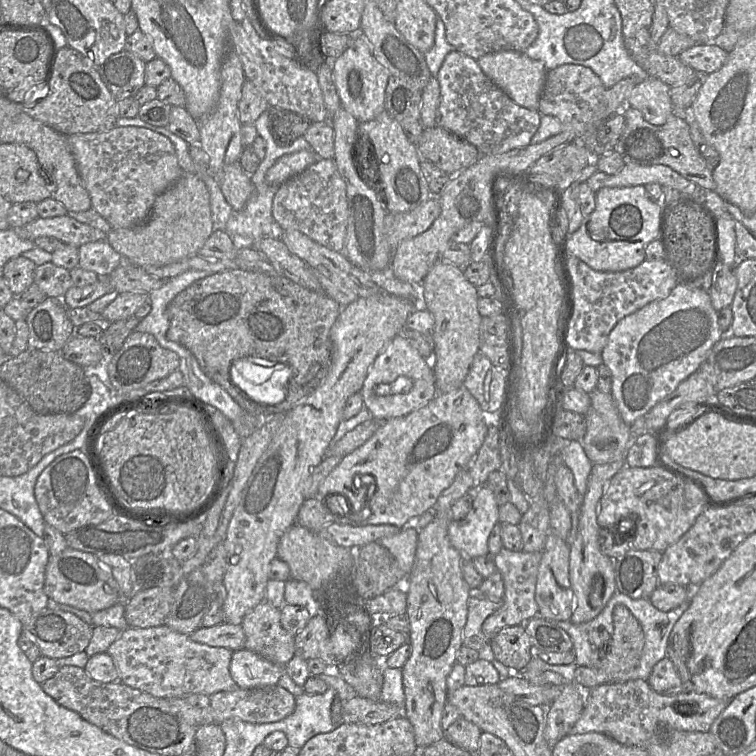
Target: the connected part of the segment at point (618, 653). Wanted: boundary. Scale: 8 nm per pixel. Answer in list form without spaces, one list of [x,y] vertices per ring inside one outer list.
[[[622,605],[613,610],[613,633],[606,645],[598,651],[598,659],[590,665],[577,666],[575,680],[582,689],[591,689],[604,681],[614,681],[634,670],[644,647],[644,633],[638,621]]]

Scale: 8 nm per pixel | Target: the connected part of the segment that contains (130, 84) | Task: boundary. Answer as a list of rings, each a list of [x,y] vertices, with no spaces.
[[[125,49],[111,55],[99,68],[99,74],[116,100],[133,98],[145,85],[146,63]]]

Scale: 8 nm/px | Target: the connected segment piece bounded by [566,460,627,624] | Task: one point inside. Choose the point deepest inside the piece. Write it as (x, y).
(592, 579)

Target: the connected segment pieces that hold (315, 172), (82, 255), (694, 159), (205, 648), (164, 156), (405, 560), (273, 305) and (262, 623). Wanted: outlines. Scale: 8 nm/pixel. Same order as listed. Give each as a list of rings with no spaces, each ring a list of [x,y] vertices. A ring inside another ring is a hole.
[[[322,159],[290,178],[276,190],[272,214],[280,230],[297,230],[318,244],[342,252],[348,222],[346,185],[334,159]]]
[[[107,240],[86,243],[78,248],[79,267],[98,276],[109,276],[124,258]]]
[[[630,106],[623,108],[619,114],[625,118],[625,127],[614,146],[625,164],[665,165],[696,185],[715,190],[712,169],[694,146],[688,124],[681,118],[670,116],[663,125],[656,126],[647,122],[642,113]]]
[[[167,625],[128,627],[107,650],[118,671],[119,681],[154,697],[172,699],[190,694],[236,691],[239,686],[230,675],[232,651],[193,641]]]
[[[116,126],[108,131],[68,135],[67,140],[92,208],[113,229],[144,223],[156,198],[184,174],[172,142],[146,128]]]
[[[401,527],[399,533],[383,537],[377,542],[390,551],[399,567],[409,575],[415,559],[418,530],[413,527]]]
[[[230,270],[226,272],[212,274],[204,279],[198,280],[197,282],[193,283],[182,292],[180,292],[169,304],[168,307],[168,314],[169,314],[169,328],[166,333],[167,339],[176,342],[185,348],[187,348],[197,359],[201,369],[203,372],[215,383],[220,385],[247,413],[254,414],[255,416],[268,418],[272,417],[272,415],[285,415],[286,413],[290,412],[297,404],[302,402],[306,397],[308,397],[322,382],[324,379],[332,358],[332,341],[330,338],[330,332],[337,321],[340,313],[342,311],[342,307],[330,298],[324,292],[316,292],[308,290],[290,279],[283,277],[283,276],[270,276],[264,273],[255,272],[251,270]],[[246,357],[254,357],[259,359],[262,362],[272,363],[274,362],[275,365],[283,364],[287,367],[284,367],[283,373],[289,373],[288,386],[287,386],[287,394],[285,399],[277,404],[274,407],[261,407],[260,405],[256,404],[252,400],[248,399],[245,395],[243,395],[236,386],[234,386],[230,380],[229,370],[231,365],[242,358]]]
[[[263,600],[242,621],[245,649],[282,667],[295,655],[294,636],[281,624],[281,610]]]

